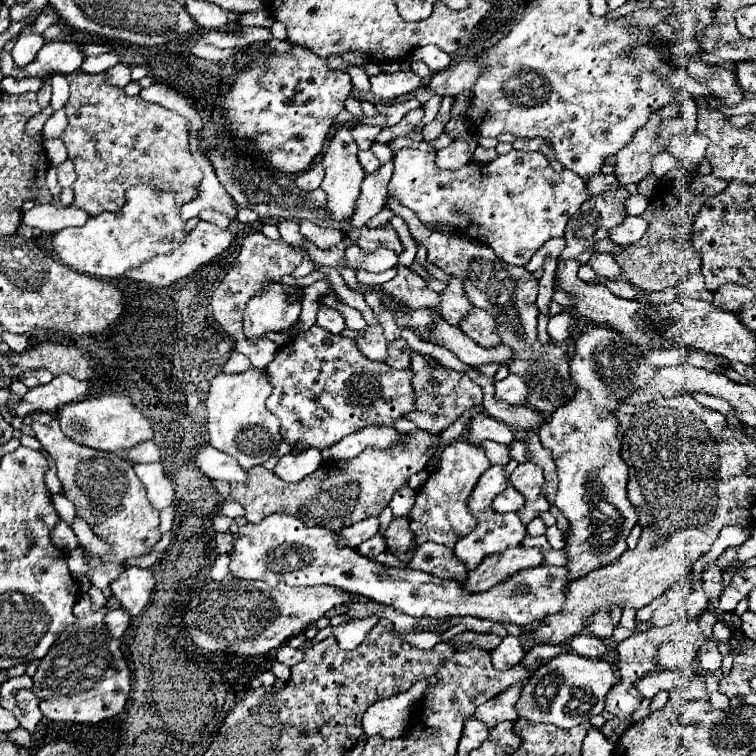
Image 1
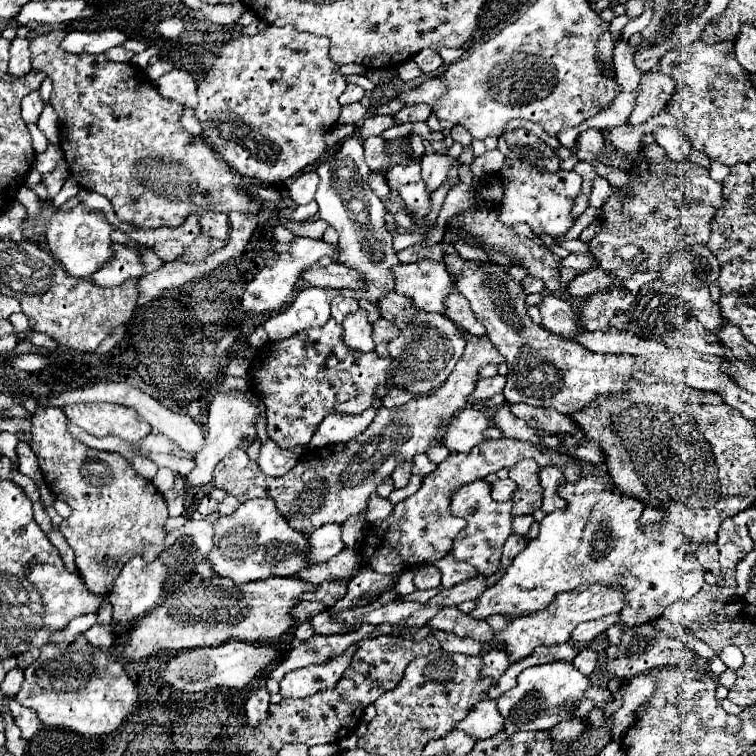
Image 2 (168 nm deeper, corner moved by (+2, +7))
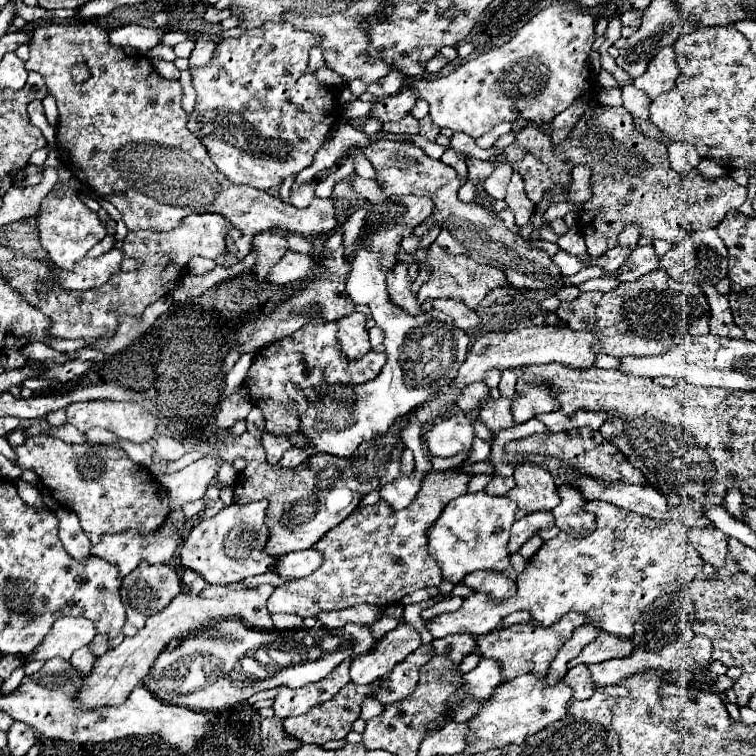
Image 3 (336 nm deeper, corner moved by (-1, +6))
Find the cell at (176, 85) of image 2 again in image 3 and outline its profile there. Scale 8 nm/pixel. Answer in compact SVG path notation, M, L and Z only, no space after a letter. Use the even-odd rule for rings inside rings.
M197 39L197 45L193 49L193 55L189 59L189 65L205 65L213 57L215 51L217 51L217 43L215 41Z

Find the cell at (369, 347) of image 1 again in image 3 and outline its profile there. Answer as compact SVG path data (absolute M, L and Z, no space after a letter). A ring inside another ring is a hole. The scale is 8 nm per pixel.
M351 313L347 317L341 317L337 321L337 329L339 329L337 341L339 341L341 351L347 359L355 361L355 359L361 359L365 353L371 351L363 313Z

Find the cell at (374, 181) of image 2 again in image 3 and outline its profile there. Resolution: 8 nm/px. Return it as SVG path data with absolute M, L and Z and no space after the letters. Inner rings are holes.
M351 147L351 149L347 151L347 157L351 157L351 159L353 159L355 173L357 173L359 177L365 177L365 179L375 179L375 177L377 177L377 173L375 173L373 165L367 161L367 157L365 157L357 147Z

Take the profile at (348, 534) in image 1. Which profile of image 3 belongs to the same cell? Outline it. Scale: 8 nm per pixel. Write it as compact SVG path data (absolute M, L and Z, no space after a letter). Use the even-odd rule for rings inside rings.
M313 547L305 551L293 551L279 557L275 565L275 575L279 575L285 581L301 579L311 575L319 565L321 565L321 555Z

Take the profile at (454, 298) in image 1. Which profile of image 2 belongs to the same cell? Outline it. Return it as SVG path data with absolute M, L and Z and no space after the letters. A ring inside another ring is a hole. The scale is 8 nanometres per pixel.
M418 260L414 264L396 264L392 268L392 276L394 276L394 290L398 294L406 294L414 300L416 308L426 310L426 312L438 312L438 314L446 314L446 296L454 290L452 280L446 272L446 266L442 262L436 260Z

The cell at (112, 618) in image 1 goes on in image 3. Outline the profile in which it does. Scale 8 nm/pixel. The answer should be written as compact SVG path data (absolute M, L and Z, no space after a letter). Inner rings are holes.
M89 647L79 649L79 651L77 651L77 653L73 653L73 657L69 659L69 663L73 665L73 669L75 669L81 677L85 677L85 675L91 671L93 661L95 661L95 655L91 653L91 649L89 649Z

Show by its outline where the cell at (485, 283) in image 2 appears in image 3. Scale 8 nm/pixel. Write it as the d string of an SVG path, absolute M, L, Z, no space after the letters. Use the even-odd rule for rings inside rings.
M525 381L517 383L517 393L511 405L515 423L525 423L537 417L539 413L551 413L557 407L559 407L557 399L545 385L539 385L539 383L535 385L535 383L525 383Z

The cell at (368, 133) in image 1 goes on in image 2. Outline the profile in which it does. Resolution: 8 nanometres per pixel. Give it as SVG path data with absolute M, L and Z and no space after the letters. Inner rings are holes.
M368 116L364 120L364 124L360 126L360 138L368 138L368 136L378 136L382 130L392 128L394 120L392 116Z

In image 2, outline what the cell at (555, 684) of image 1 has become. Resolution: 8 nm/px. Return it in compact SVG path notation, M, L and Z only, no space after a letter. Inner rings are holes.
M550 662L550 664L540 664L540 666L532 666L526 668L520 676L518 676L518 686L508 690L504 694L504 698L498 698L498 712L504 716L504 730L508 734L518 732L518 730L550 730L552 726L556 726L562 720L572 720L572 718L582 718L592 710L592 700L586 698L586 690L592 688L592 678L582 674L578 668L574 668L572 662Z

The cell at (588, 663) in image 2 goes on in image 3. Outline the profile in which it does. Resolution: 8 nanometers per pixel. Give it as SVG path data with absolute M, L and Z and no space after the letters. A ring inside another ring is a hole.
M587 665L571 667L565 675L565 681L569 681L569 687L573 689L573 701L583 701L593 695L593 681Z

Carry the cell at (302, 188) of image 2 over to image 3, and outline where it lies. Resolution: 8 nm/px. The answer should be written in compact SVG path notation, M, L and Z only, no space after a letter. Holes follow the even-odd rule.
M303 183L295 191L291 191L289 203L293 207L307 207L309 201L313 199L313 195L315 195L315 185L313 183Z

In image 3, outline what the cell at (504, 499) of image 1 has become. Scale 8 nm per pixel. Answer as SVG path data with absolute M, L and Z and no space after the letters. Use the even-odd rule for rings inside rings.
M493 475L493 479L485 487L485 493L489 493L489 495L507 495L513 489L513 485L515 485L513 477Z

